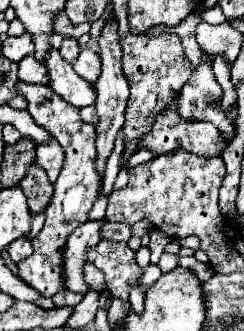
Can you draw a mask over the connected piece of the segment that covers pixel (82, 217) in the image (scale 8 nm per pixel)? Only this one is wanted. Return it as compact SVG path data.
M18 82L16 90L28 102L28 112L38 126L48 130L64 148L66 160L64 168L54 184L54 196L46 208L46 222L38 236L32 240L34 254L22 262L18 262L18 278L24 280L28 286L38 290L42 296L54 296L64 288L62 278L62 248L66 244L68 234L72 234L80 224L88 220L88 212L98 200L102 178L94 168L96 158L96 130L92 124L80 122L79 109L69 105L62 97L56 94L50 86L26 84Z

